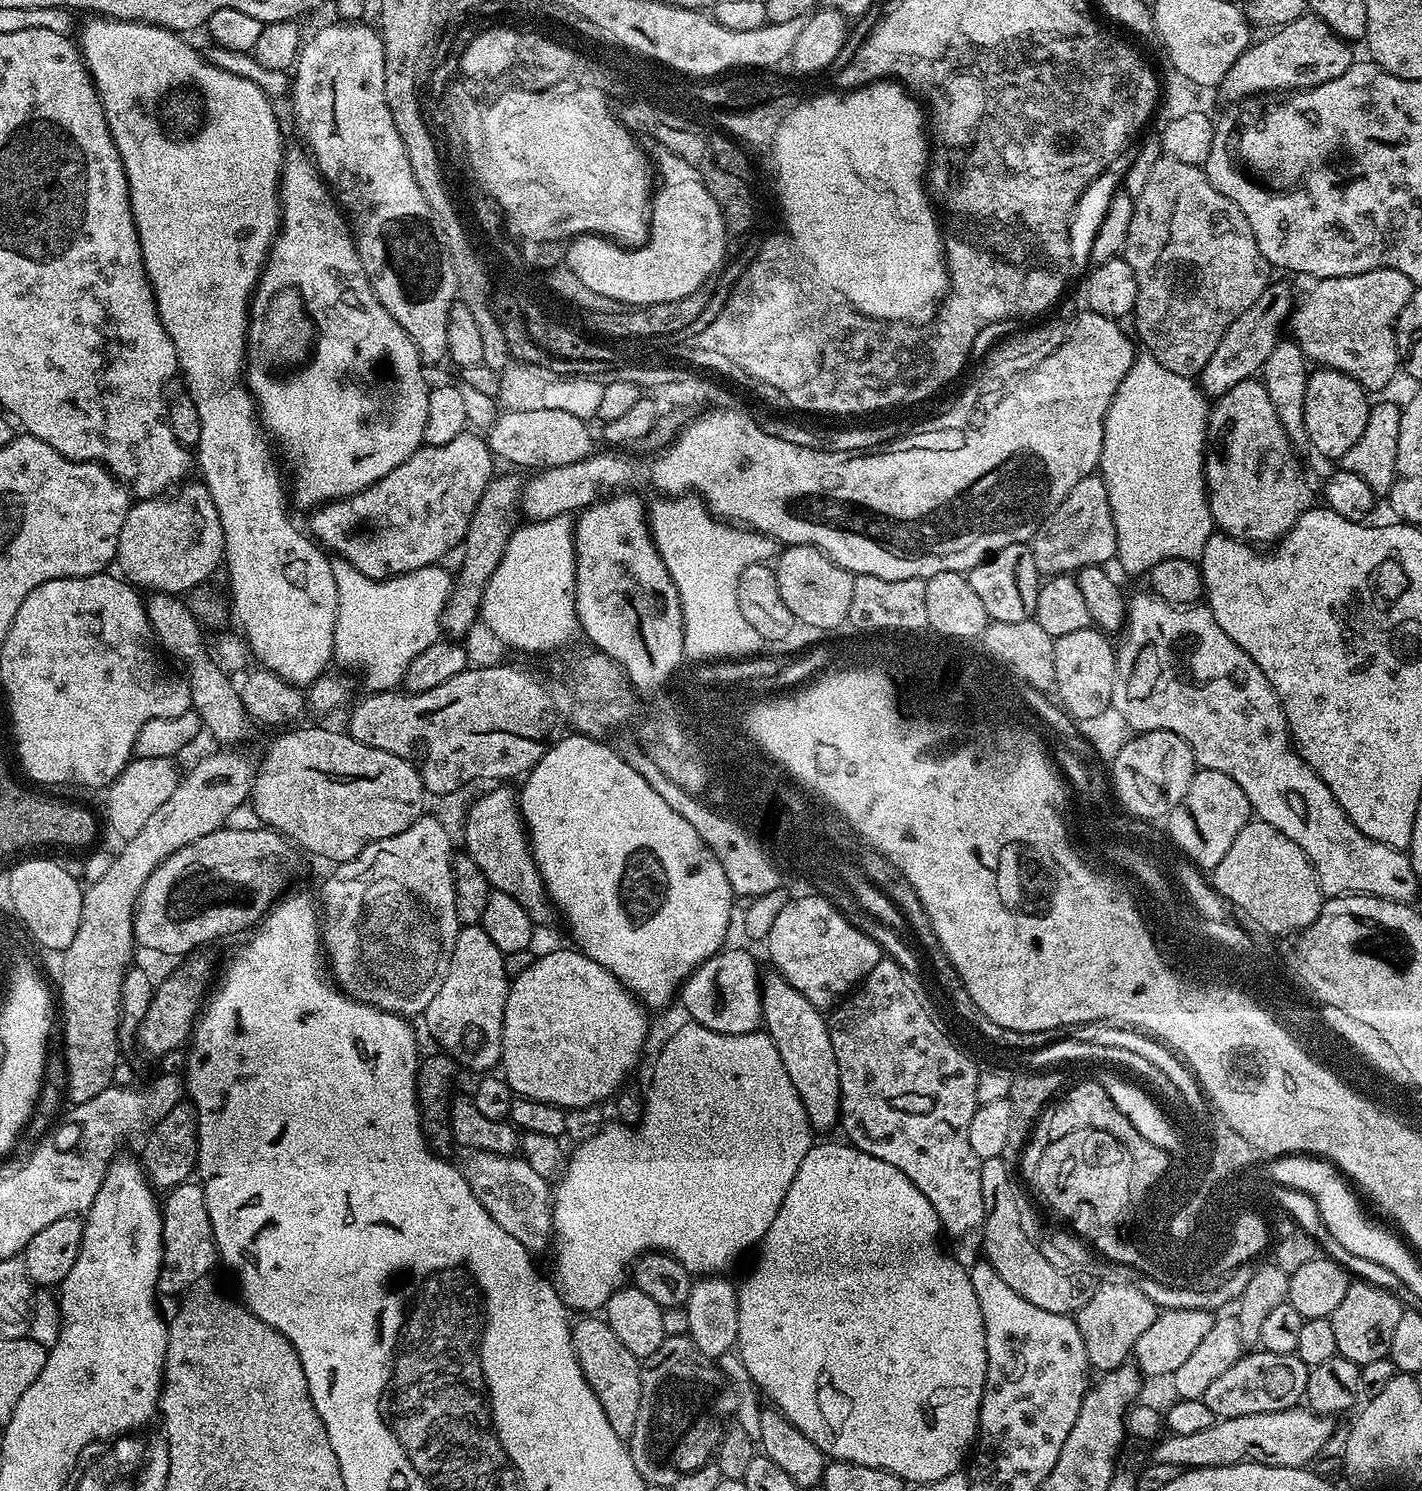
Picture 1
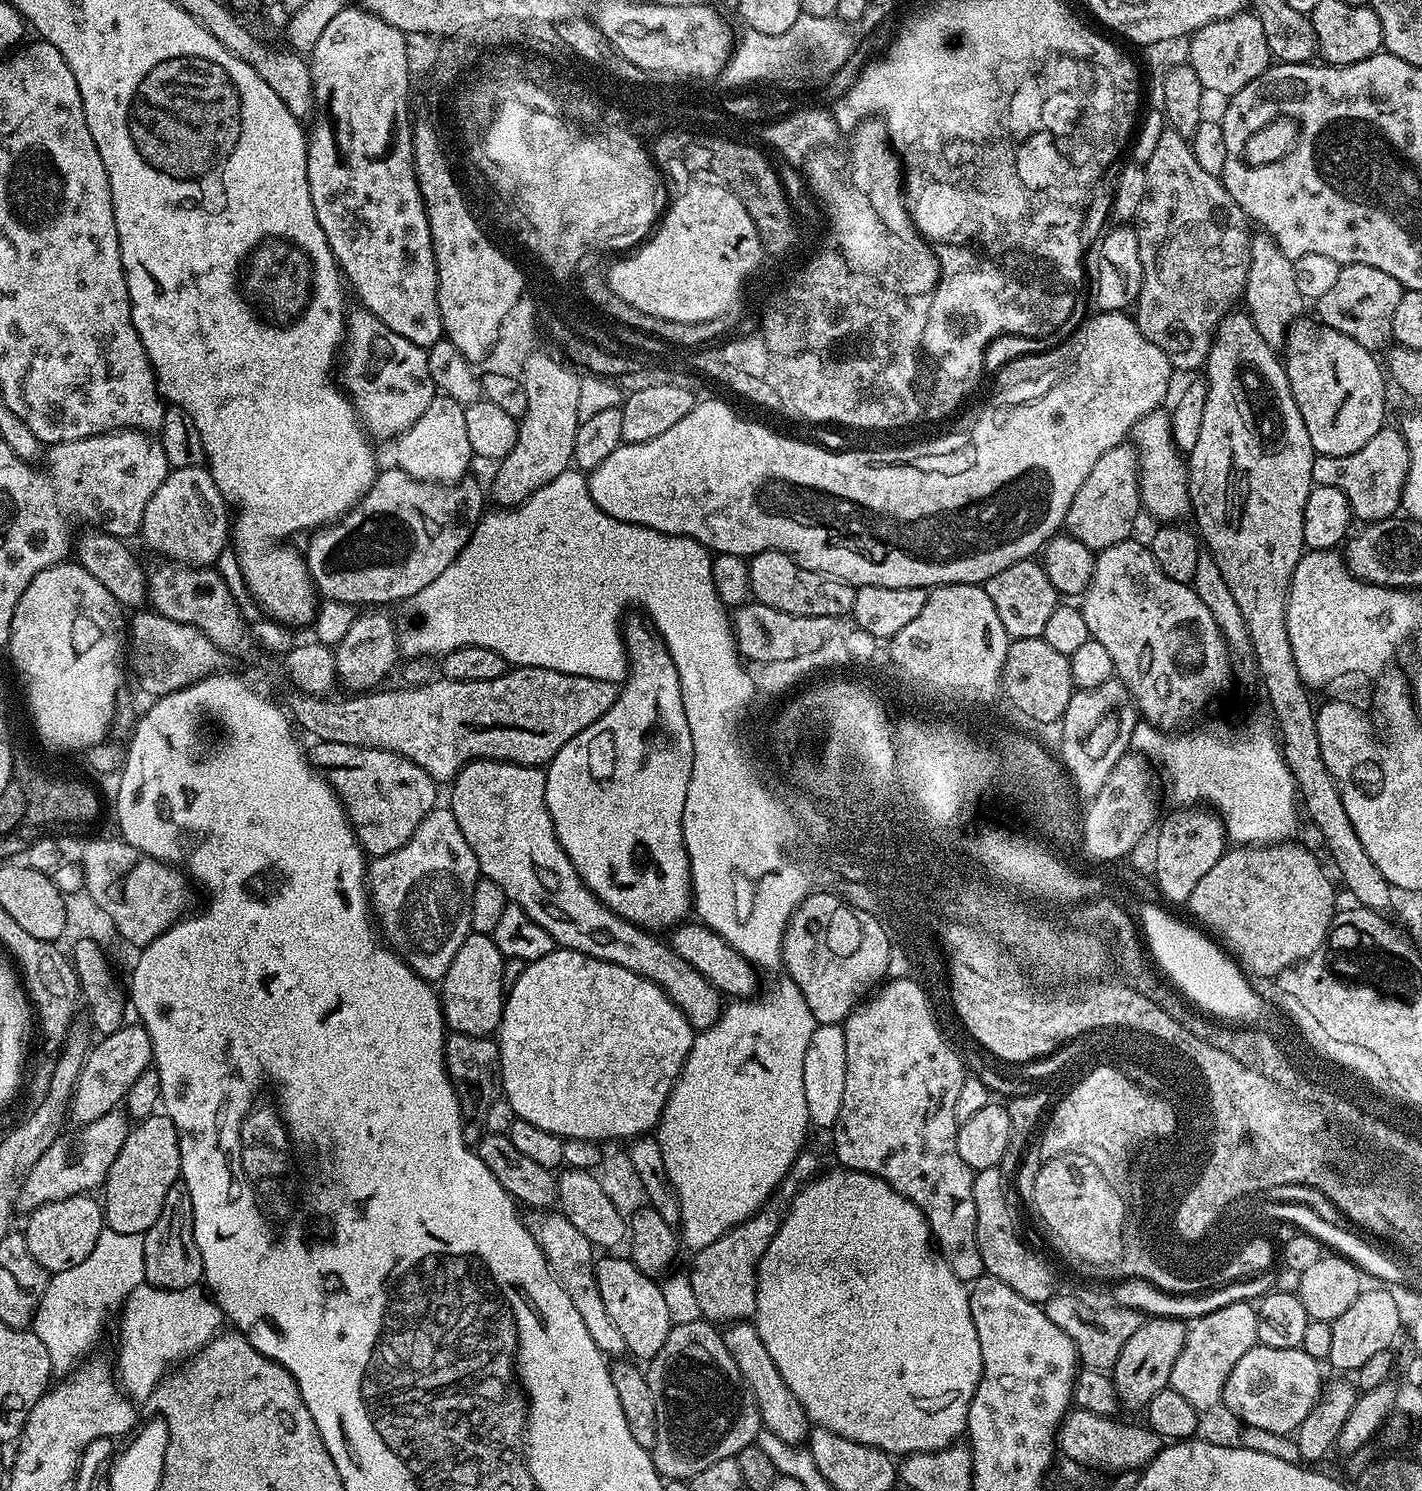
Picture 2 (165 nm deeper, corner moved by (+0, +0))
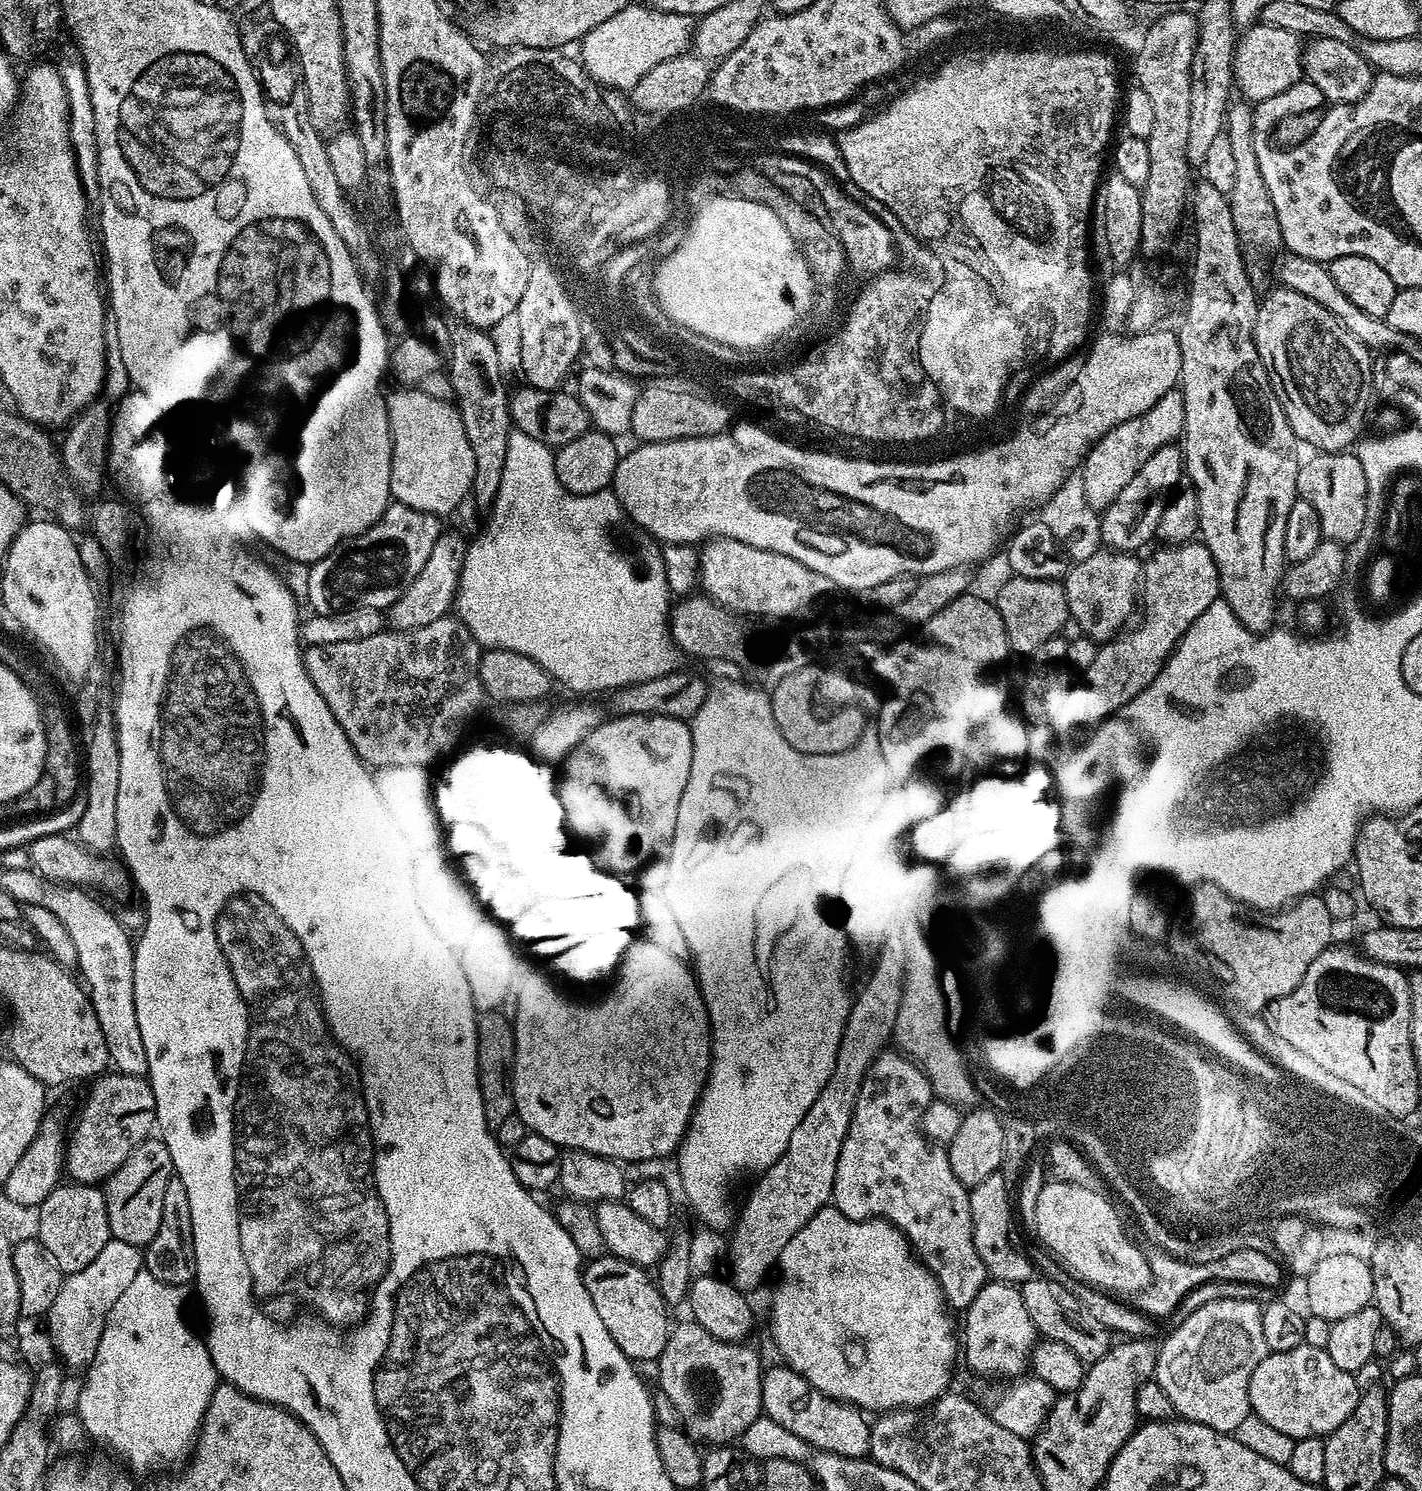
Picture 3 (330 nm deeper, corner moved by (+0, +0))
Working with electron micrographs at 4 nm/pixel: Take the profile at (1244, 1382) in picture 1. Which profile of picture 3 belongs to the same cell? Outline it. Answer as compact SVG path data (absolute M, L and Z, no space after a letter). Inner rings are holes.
M1303 1343L1294 1346L1294 1350L1269 1352L1254 1370L1251 1413L1292 1442L1311 1436L1325 1438L1338 1430L1350 1414L1354 1414L1362 1393L1356 1380L1353 1373L1334 1366L1327 1348Z

